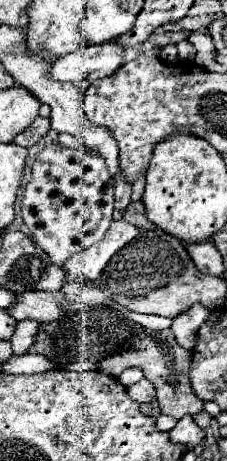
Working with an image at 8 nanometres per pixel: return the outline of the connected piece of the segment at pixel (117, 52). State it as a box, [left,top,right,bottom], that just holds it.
[51,41,125,81]

